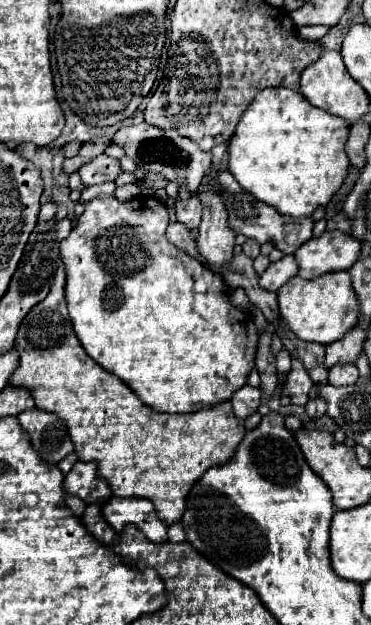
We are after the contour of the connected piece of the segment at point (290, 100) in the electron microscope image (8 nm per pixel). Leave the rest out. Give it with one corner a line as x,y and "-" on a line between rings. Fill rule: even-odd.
270,87
262,89
256,99
242,113
234,135
228,139
228,171
234,179
250,191
258,201
272,205
282,215
290,217
308,217
316,207
326,205
330,197
340,189
346,171
348,157
344,153
344,143
348,135
348,121
336,115
326,113
310,105
298,91
286,87

